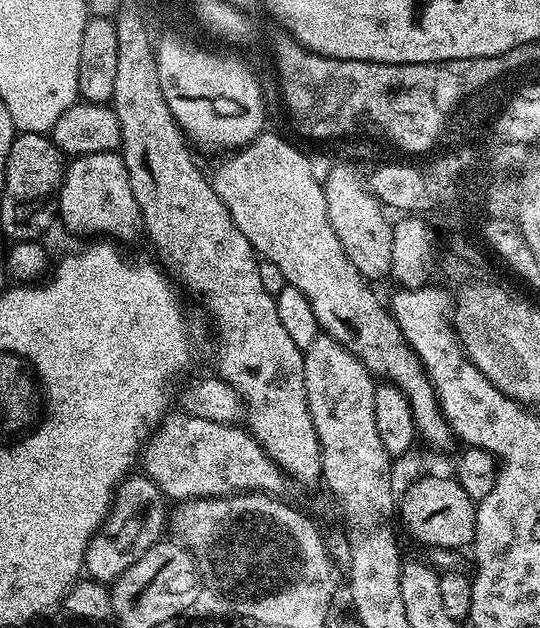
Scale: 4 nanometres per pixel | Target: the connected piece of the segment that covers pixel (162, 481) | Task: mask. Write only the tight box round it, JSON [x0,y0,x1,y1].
[140,412,287,500]

